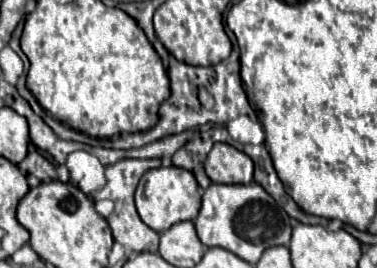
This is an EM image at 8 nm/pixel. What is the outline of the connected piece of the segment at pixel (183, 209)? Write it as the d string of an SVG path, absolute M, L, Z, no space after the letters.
M177 166L155 168L155 170L149 170L143 174L143 178L137 186L137 192L135 192L135 206L137 206L141 220L149 228L153 228L155 232L165 232L167 228L171 228L177 222L197 218L197 212L201 208L201 194L203 194L203 190L189 170L177 168Z

